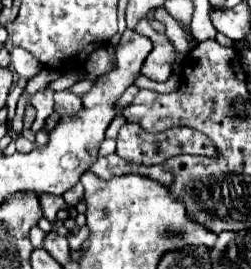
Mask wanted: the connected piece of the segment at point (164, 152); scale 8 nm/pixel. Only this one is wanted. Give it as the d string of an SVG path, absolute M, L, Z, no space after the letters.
M125 123L119 131L119 137L117 137L117 155L121 155L123 159L129 159L133 163L139 163L139 165L159 165L165 159L175 157L175 155L183 155L183 153L215 155L215 147L213 147L211 139L207 139L203 133L189 129L189 127L173 127L163 133L153 135L153 133L143 131L135 123Z

